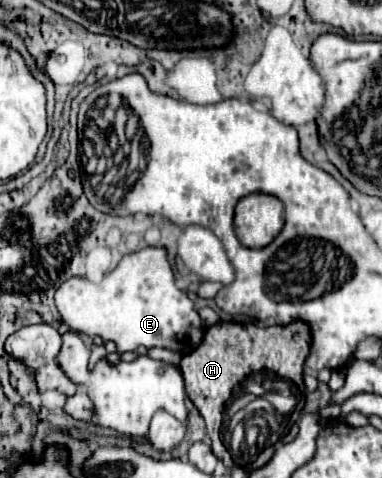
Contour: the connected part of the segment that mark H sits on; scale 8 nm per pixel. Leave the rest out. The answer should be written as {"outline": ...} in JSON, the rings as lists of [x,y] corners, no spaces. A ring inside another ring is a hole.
{"outline":[[[217,322],[205,330],[205,338],[199,348],[183,356],[179,368],[185,378],[185,390],[191,402],[199,408],[201,416],[207,422],[207,432],[213,440],[213,452],[221,458],[221,414],[227,396],[247,372],[259,372],[263,368],[287,376],[293,384],[303,386],[303,364],[309,356],[309,338],[303,334],[293,334],[293,328],[287,326],[257,326],[241,322]]]}

